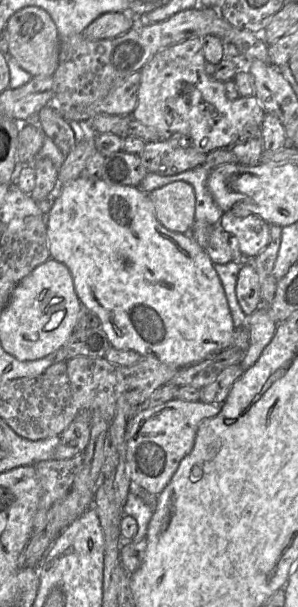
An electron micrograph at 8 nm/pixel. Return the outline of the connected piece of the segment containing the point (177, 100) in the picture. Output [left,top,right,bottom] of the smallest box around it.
[132,37,266,154]

